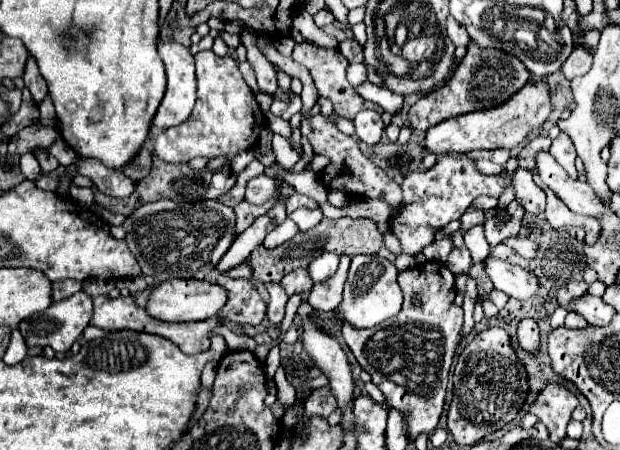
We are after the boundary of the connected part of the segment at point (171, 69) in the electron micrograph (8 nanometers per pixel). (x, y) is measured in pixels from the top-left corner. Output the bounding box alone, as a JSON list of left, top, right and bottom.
[152,43,196,129]

